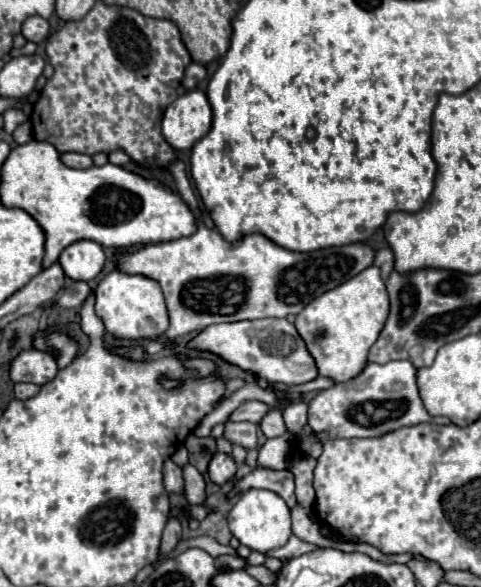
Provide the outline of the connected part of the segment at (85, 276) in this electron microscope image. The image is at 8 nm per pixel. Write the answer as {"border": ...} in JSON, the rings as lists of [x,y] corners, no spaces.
{"border":[[[81,240],[81,242],[69,244],[61,252],[59,264],[69,278],[87,282],[101,272],[103,264],[105,264],[105,254],[97,242]]]}

